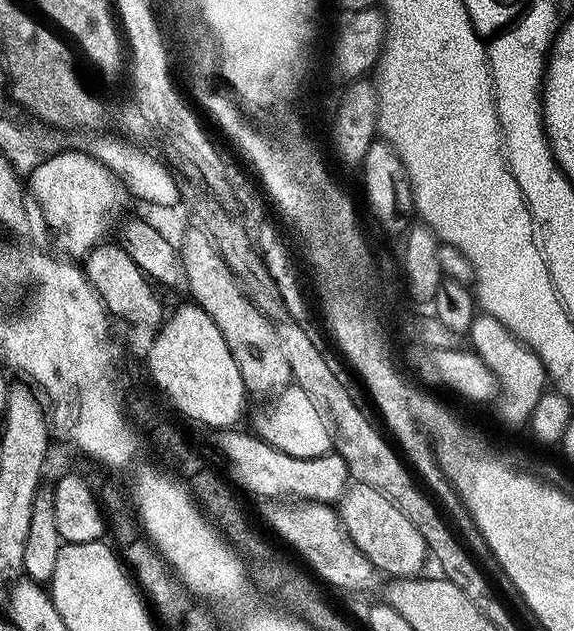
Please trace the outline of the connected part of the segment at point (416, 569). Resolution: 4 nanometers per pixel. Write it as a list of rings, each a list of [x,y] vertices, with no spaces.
[[[354,482],[345,488],[339,500],[339,516],[346,533],[355,541],[378,572],[386,571],[389,577],[417,577],[427,560],[425,541],[419,529],[379,489]]]

